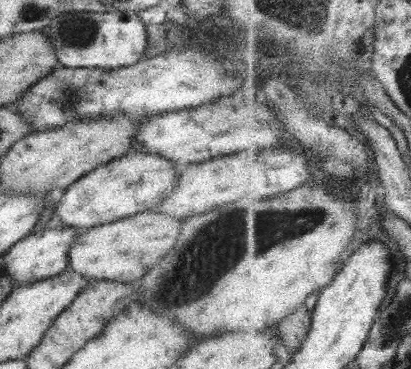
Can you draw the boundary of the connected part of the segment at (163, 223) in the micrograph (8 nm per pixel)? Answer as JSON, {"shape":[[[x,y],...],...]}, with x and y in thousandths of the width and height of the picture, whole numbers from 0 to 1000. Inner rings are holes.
{"shape":[[[345,569],[268,604],[190,621],[163,686],[161,726],[219,759],[333,770],[338,751],[423,664],[438,599],[443,591]]]}

